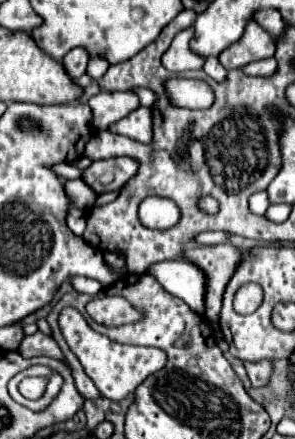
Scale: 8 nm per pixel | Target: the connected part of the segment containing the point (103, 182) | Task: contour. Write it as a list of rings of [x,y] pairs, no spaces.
[[[115,157],[105,161],[93,161],[81,175],[81,179],[95,191],[95,193],[109,193],[117,191],[129,177],[137,173],[135,161],[129,157]]]

